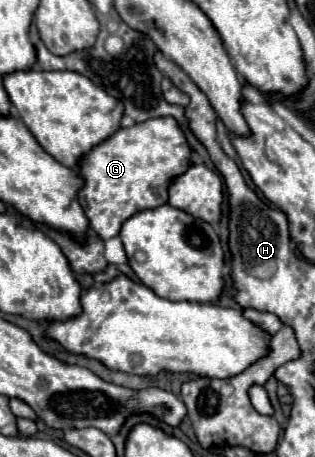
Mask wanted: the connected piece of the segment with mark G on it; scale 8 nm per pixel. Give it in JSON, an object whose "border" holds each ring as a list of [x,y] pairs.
{"border":[[[173,117],[147,119],[143,123],[121,127],[103,143],[87,151],[77,167],[83,187],[77,199],[93,229],[101,239],[119,235],[125,219],[141,209],[153,209],[167,203],[167,187],[173,177],[189,165],[189,145]]]}

